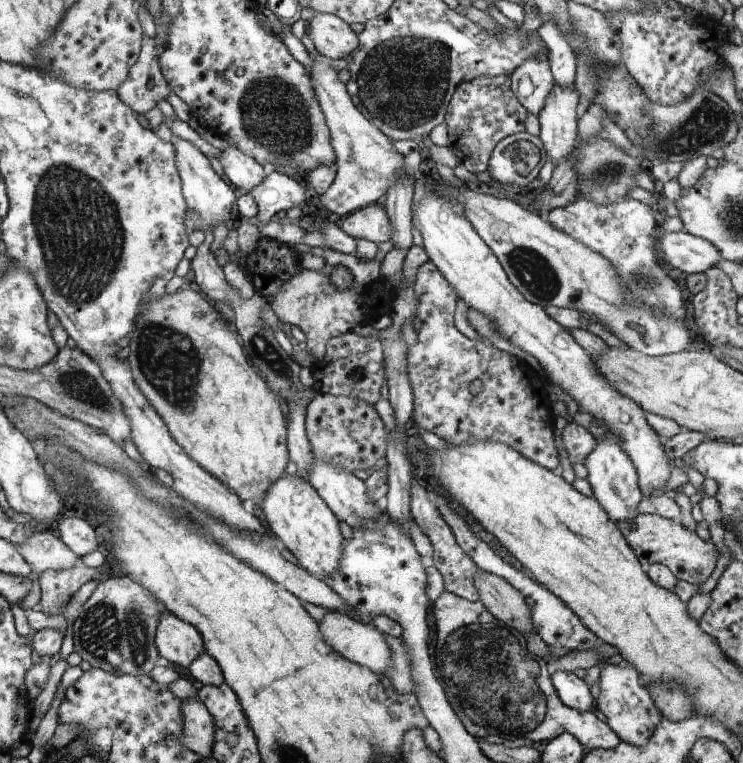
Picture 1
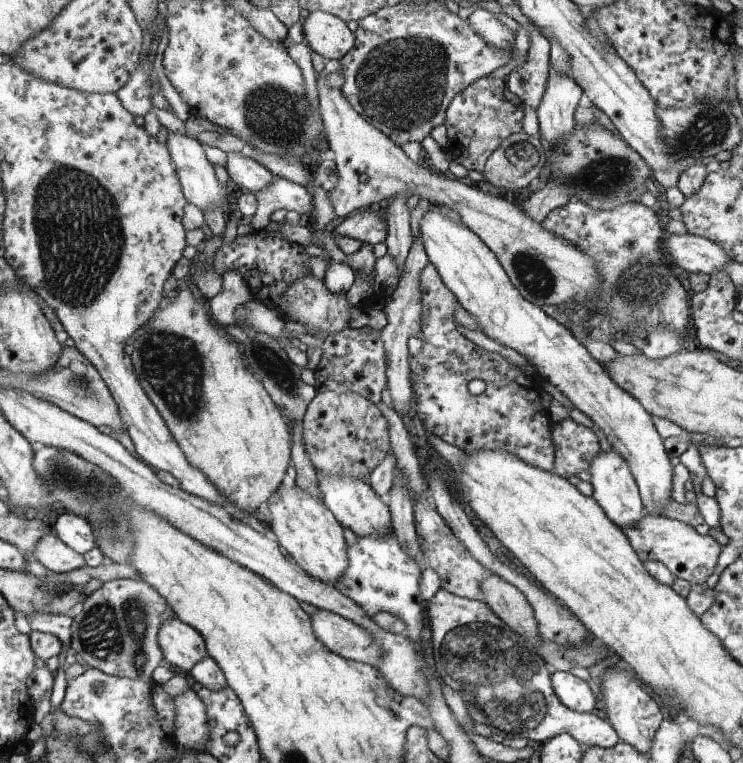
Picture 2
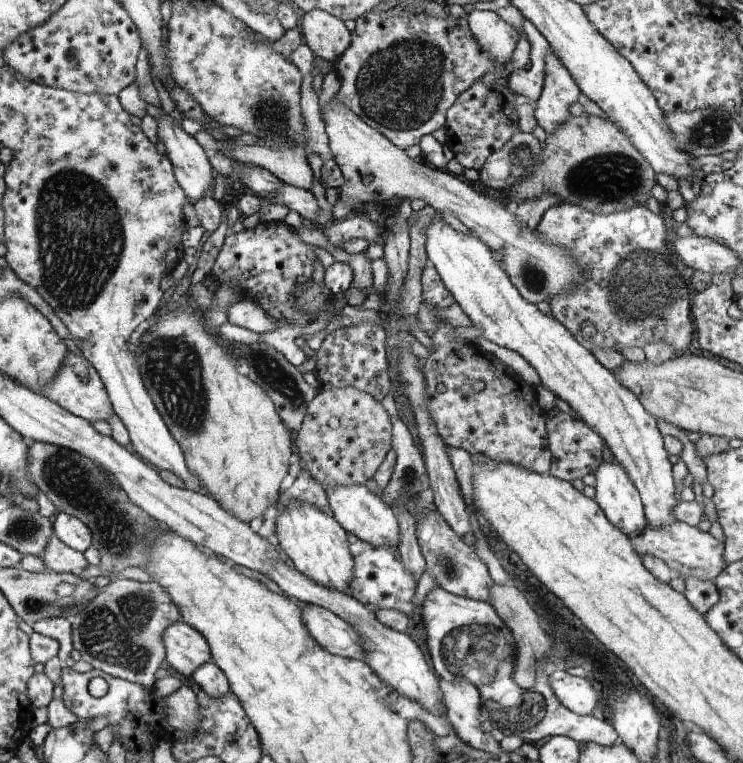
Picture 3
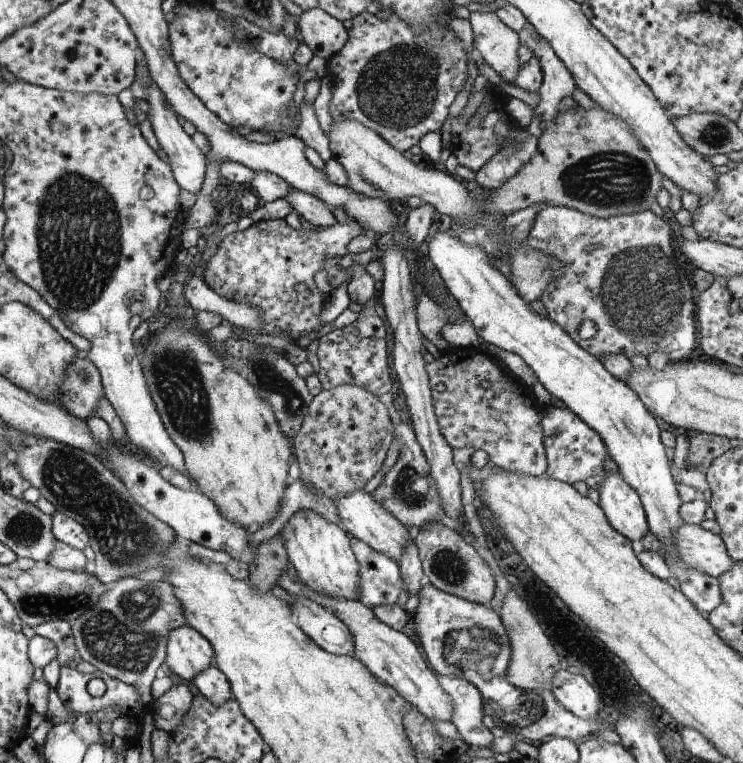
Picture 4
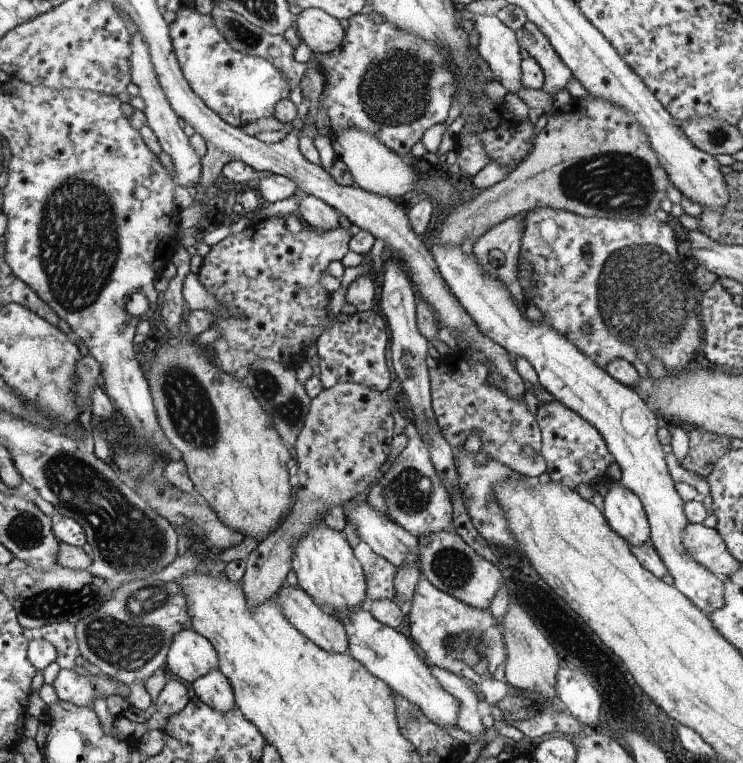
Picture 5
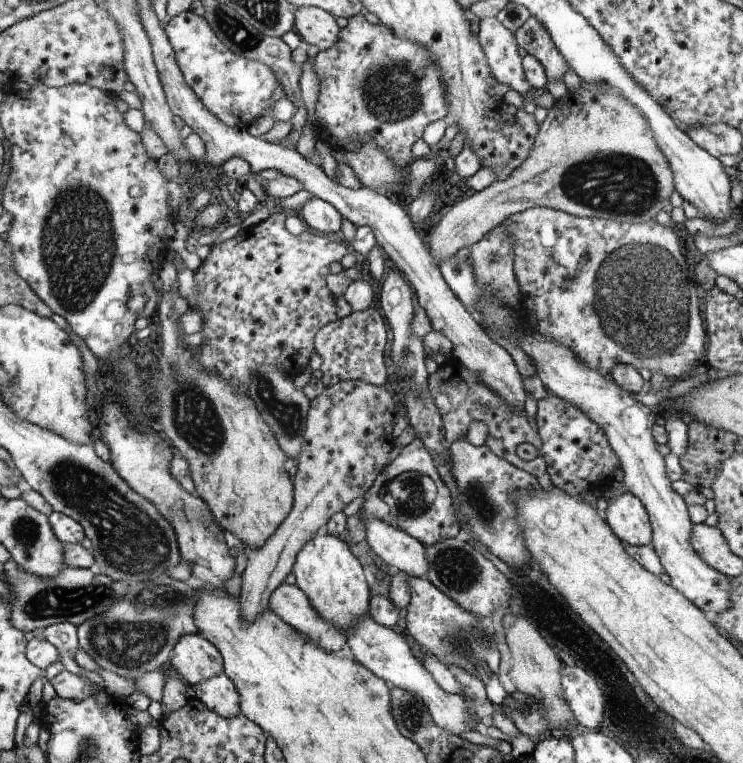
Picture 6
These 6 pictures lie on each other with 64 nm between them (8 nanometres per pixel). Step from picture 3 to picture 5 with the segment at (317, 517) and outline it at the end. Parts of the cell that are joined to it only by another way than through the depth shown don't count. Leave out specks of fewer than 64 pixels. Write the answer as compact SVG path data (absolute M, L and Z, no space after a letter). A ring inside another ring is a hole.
M324 520L318 526L310 528L298 542L293 550L292 568L297 576L297 585L308 596L315 600L320 608L337 615L350 608L351 611L366 607L360 604L362 600L366 602L366 586L364 586L364 574L362 566L352 554L350 544L346 542L344 534L338 530L328 528Z

